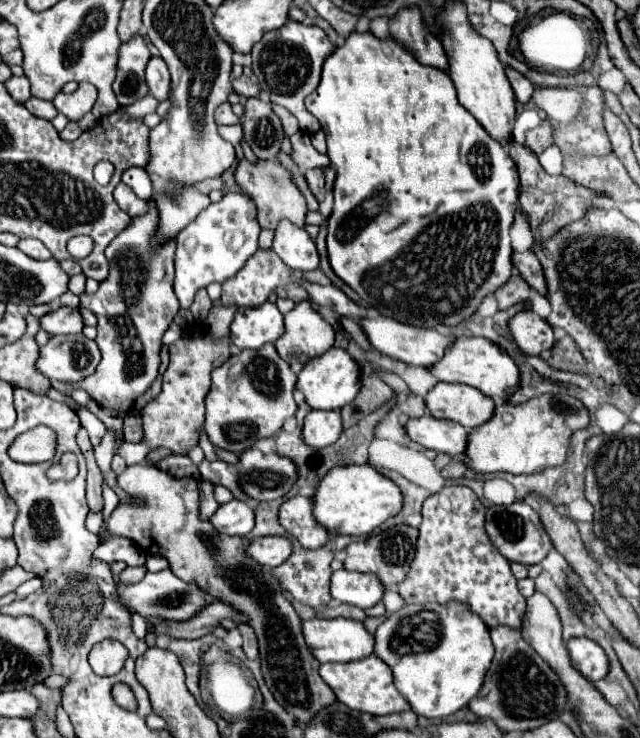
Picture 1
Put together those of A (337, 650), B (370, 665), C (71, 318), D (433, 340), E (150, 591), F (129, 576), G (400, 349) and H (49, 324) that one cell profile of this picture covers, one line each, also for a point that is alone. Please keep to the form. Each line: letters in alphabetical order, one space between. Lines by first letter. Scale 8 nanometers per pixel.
A
B
C H
D G
E
F

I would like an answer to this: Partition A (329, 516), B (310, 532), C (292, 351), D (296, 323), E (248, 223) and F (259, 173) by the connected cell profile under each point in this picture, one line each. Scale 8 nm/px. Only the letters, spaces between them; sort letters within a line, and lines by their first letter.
A
B
C D
E
F

